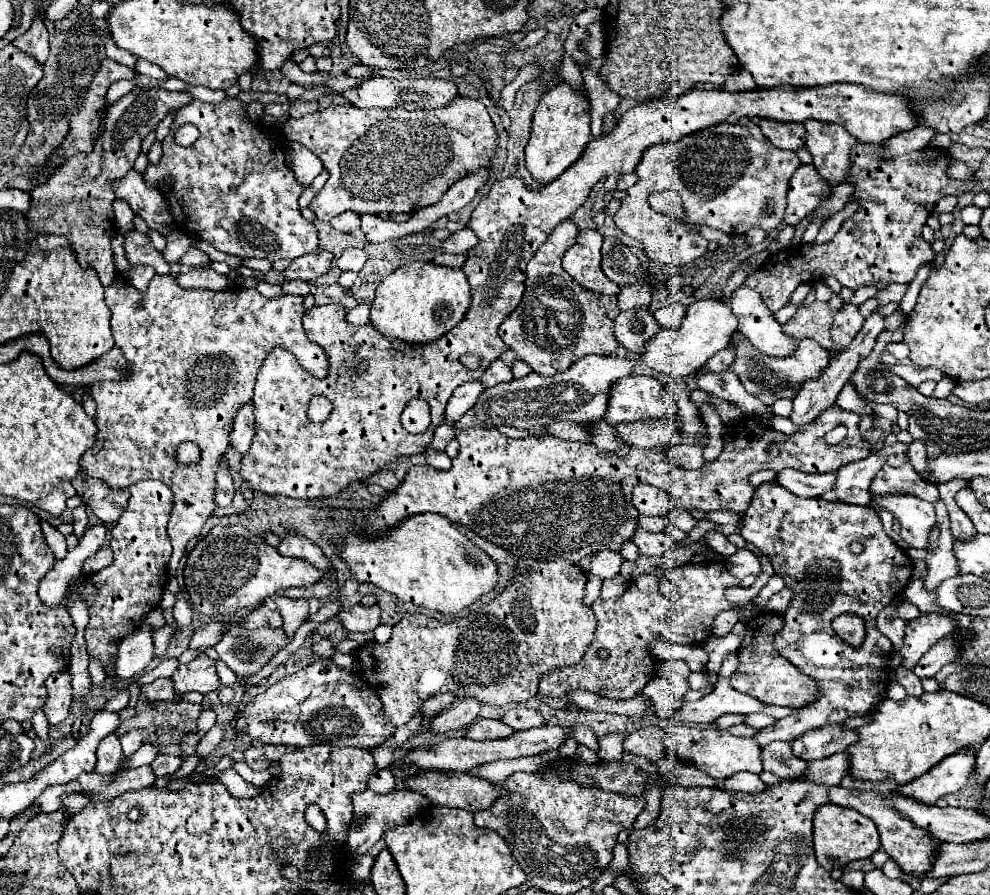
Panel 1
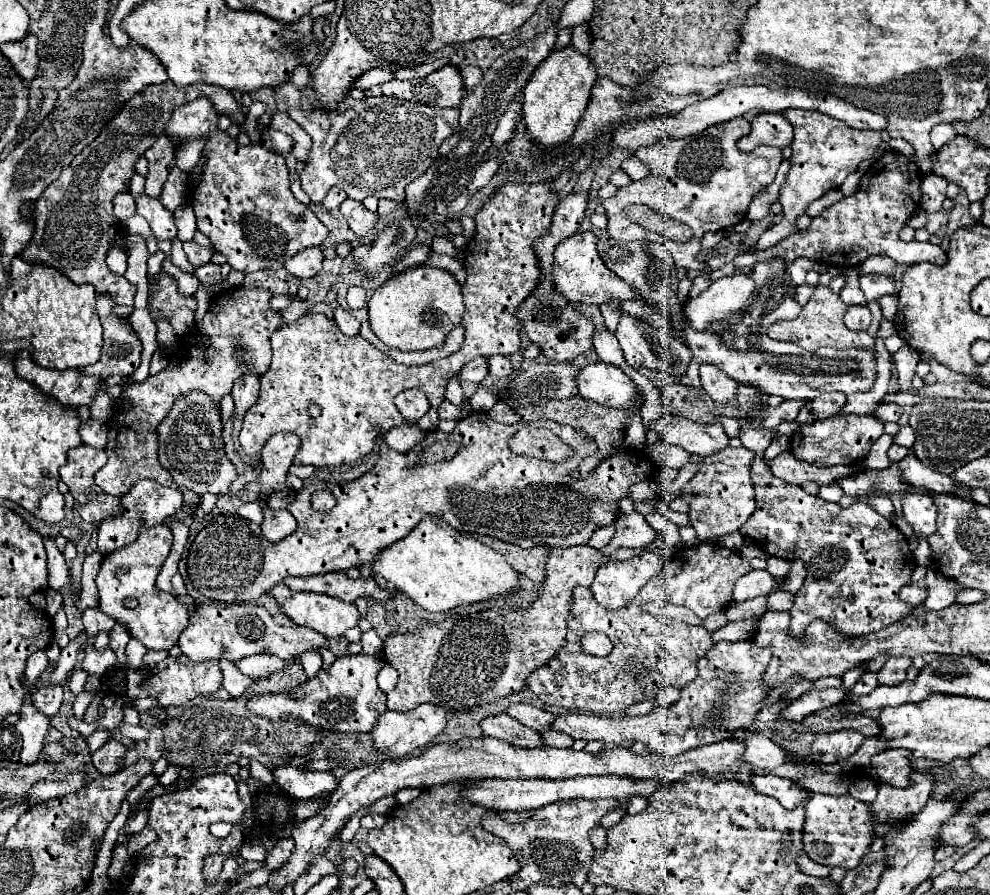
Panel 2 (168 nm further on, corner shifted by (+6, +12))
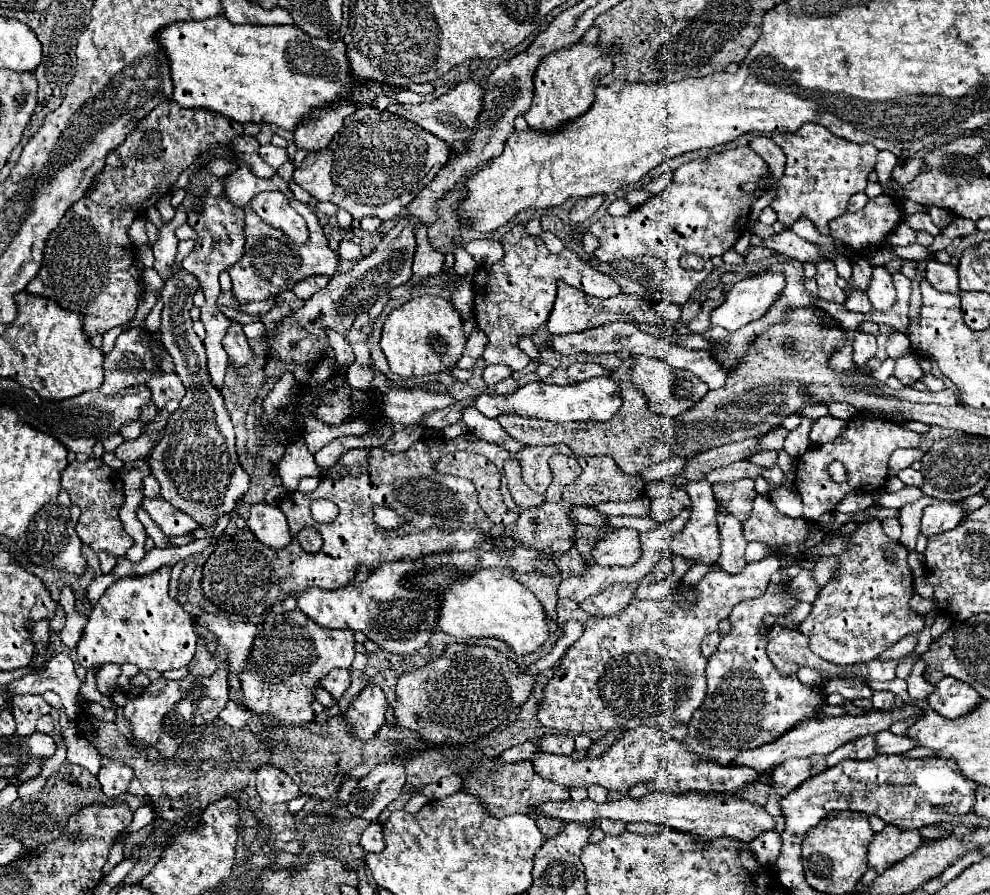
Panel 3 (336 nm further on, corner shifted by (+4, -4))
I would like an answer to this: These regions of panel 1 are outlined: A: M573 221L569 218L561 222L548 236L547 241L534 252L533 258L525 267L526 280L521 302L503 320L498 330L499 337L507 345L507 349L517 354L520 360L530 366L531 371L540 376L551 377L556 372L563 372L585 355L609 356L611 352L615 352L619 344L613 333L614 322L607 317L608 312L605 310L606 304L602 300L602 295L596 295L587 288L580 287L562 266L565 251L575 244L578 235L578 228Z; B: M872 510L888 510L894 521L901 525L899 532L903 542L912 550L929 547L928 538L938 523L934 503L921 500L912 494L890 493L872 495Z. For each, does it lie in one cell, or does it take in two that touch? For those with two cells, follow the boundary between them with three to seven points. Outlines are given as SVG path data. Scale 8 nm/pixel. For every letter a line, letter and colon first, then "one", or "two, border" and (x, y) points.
A: one
B: one

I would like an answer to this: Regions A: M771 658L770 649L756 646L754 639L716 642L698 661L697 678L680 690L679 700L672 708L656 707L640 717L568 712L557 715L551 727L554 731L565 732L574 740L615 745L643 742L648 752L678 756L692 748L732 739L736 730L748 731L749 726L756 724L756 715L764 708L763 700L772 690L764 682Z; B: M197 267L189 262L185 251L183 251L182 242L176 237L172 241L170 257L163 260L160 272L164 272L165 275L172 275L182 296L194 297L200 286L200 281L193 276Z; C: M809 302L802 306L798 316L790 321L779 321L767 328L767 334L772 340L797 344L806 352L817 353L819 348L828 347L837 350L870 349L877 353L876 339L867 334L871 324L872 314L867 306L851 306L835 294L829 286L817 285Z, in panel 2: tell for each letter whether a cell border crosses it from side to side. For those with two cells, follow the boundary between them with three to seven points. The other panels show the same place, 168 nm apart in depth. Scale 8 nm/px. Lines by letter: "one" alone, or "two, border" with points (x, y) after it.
A: one
B: two, border (170, 257), (169, 259), (173, 263), (192, 274)
C: two, border (848, 307), (844, 314), (843, 322), (853, 331), (865, 332)

